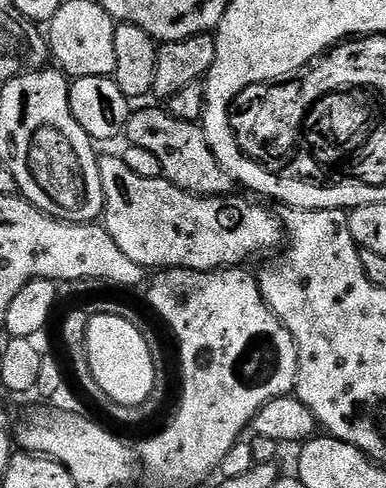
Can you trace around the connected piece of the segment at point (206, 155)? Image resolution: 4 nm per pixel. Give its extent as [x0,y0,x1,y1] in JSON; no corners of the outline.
[123,108,234,197]

